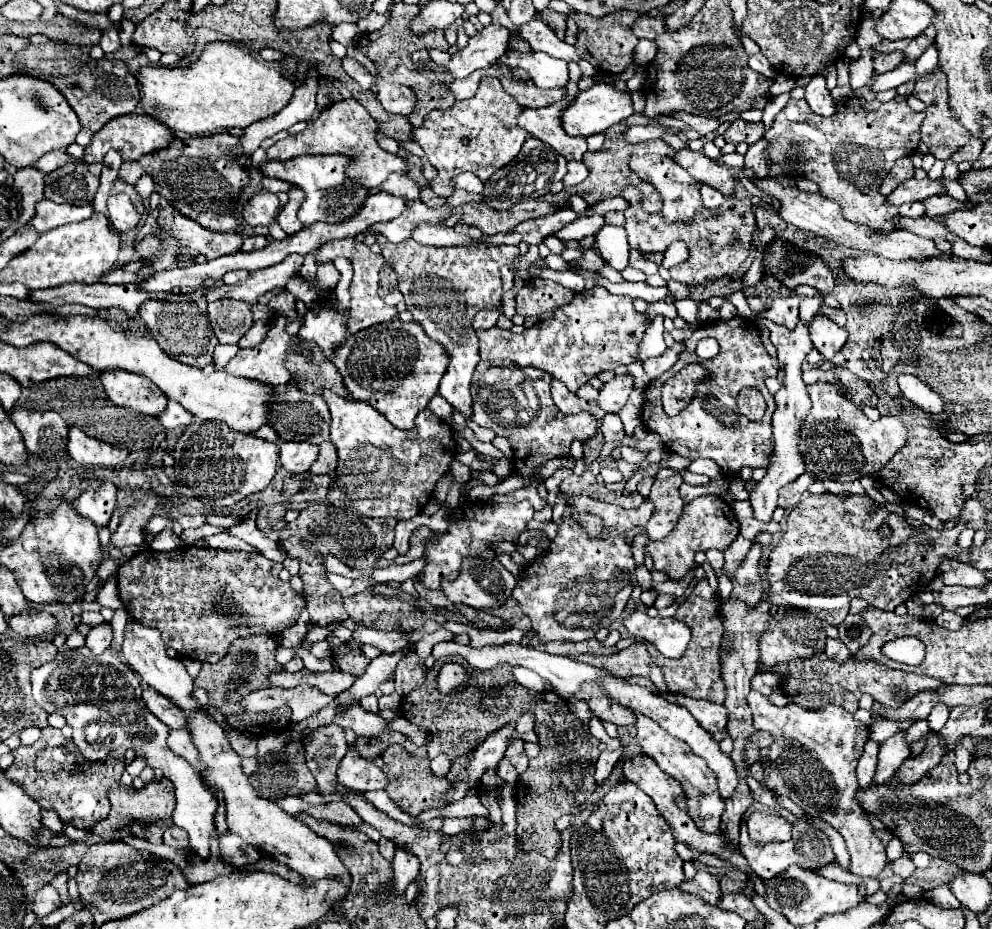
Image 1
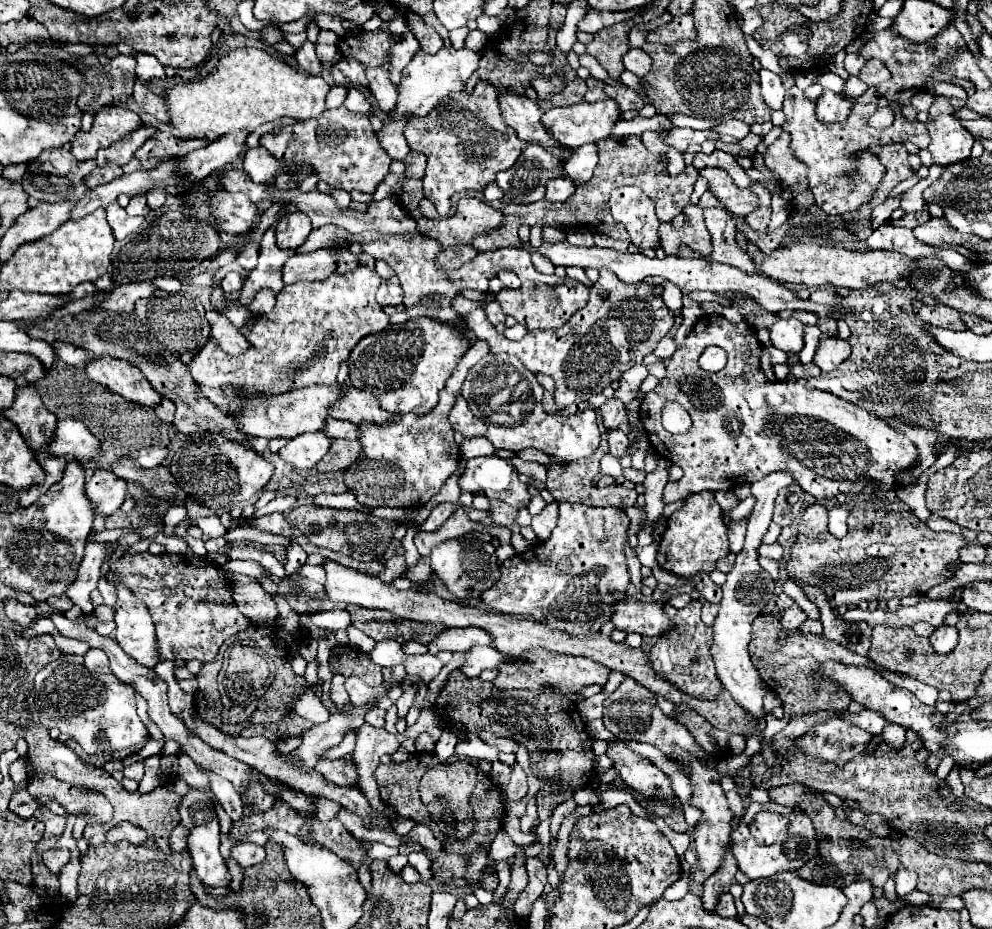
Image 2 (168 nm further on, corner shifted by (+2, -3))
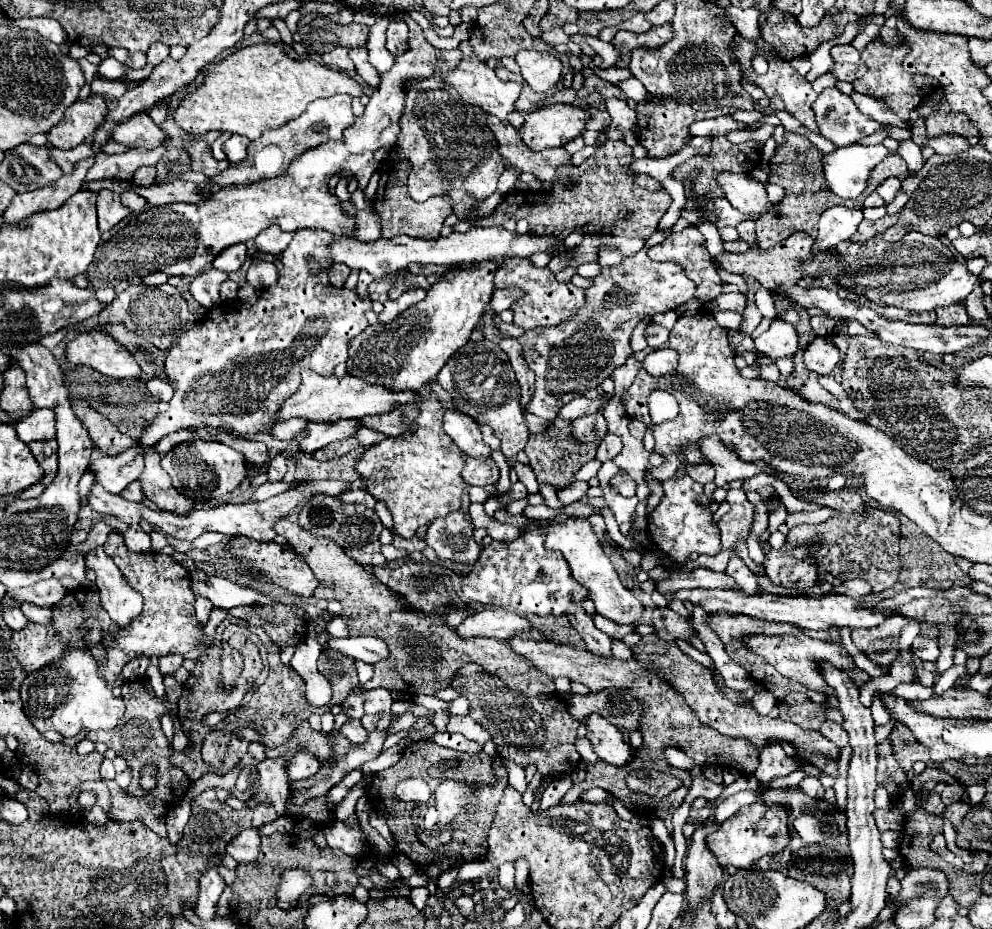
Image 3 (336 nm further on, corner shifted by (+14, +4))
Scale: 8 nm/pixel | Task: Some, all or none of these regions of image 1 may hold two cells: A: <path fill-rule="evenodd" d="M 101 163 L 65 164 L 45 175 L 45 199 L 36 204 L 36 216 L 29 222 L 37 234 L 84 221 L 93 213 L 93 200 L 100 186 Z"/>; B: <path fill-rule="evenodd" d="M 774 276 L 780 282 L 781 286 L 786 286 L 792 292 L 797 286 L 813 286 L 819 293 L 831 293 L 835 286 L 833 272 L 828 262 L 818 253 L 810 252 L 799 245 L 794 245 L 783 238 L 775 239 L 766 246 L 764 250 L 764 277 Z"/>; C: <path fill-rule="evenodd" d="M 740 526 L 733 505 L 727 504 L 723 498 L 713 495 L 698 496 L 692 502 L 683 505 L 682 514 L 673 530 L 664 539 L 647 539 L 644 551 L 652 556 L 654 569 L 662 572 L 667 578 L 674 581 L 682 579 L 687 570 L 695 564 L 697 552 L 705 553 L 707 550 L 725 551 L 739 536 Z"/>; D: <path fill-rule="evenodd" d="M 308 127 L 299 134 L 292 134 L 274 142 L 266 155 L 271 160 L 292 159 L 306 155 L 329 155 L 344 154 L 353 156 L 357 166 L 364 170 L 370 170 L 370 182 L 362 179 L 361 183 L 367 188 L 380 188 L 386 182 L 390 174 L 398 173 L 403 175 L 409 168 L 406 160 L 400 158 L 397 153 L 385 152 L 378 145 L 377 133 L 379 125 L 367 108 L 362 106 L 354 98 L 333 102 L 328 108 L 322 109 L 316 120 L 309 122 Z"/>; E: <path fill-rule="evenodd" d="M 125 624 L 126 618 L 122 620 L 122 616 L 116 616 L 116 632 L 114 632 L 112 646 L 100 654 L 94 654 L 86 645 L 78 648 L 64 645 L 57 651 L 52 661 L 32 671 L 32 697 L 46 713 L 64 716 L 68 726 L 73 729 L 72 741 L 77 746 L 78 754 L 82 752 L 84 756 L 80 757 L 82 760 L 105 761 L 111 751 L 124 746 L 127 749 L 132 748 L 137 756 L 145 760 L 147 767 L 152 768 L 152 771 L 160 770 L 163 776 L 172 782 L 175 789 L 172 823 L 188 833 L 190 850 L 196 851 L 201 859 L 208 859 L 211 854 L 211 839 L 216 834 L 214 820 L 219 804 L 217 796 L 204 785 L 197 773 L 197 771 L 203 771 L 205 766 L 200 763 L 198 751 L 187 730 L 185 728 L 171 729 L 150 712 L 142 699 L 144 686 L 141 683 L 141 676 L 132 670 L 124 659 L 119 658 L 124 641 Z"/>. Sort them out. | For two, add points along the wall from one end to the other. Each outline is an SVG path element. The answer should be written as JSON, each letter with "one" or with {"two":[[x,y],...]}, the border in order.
{"A":{"two":[[45,199],[72,205],[85,202],[91,204]]},"B":"one","C":"one","D":"one","E":{"two":[[170,728],[166,737],[166,744],[197,770]]}}

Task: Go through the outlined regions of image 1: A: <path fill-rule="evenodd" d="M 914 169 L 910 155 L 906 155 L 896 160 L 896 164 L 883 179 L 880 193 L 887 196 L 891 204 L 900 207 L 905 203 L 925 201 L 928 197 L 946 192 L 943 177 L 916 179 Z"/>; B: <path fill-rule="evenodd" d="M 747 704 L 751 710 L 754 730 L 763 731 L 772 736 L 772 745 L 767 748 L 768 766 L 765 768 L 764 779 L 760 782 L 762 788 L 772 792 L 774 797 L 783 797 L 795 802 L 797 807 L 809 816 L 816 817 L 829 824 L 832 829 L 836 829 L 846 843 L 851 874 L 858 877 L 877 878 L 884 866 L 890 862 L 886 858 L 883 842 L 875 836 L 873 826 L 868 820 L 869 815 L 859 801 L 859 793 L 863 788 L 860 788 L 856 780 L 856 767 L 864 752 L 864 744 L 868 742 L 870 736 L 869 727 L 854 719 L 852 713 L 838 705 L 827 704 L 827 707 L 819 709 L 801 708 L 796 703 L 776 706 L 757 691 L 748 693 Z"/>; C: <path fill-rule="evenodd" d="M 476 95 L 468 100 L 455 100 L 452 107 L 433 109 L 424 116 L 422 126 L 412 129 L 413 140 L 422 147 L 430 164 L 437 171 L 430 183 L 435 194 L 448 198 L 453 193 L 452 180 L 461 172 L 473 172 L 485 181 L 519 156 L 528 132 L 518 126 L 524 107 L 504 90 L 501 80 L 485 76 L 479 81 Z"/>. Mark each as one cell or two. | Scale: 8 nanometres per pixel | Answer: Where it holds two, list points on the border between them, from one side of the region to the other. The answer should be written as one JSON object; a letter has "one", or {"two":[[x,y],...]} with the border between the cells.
{"A":{"two":[[913,177],[904,179],[888,197]]},"B":"one","C":"one"}

